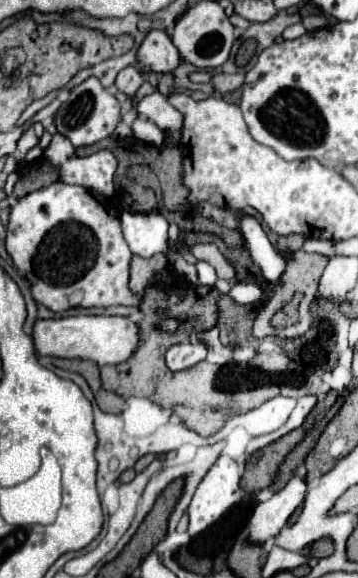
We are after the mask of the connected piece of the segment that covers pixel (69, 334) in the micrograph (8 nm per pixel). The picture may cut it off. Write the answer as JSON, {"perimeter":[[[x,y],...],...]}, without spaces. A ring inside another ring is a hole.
{"perimeter":[[[69,316],[59,320],[37,320],[33,342],[41,356],[87,358],[99,366],[121,364],[131,358],[139,344],[139,326],[125,316]]]}

